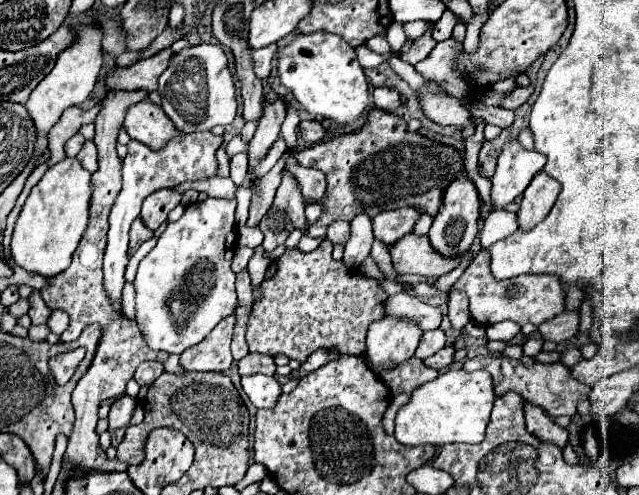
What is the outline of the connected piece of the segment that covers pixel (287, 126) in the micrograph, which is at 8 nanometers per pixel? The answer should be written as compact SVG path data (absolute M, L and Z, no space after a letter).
M285 101L287 107L287 117L281 125L281 137L287 141L287 149L293 149L297 145L297 125L299 125L299 113L293 103Z

